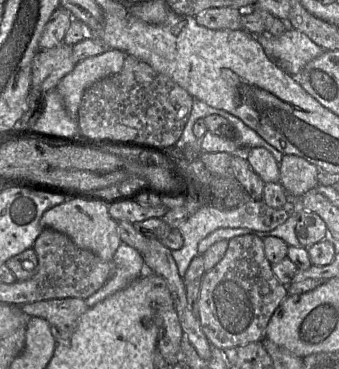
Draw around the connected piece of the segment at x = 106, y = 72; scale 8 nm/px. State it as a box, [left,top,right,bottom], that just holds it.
[56,49,126,122]

